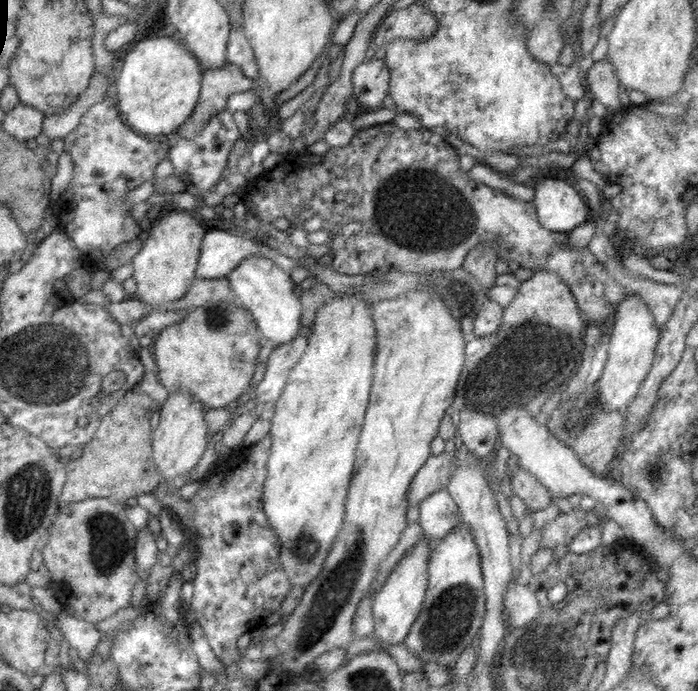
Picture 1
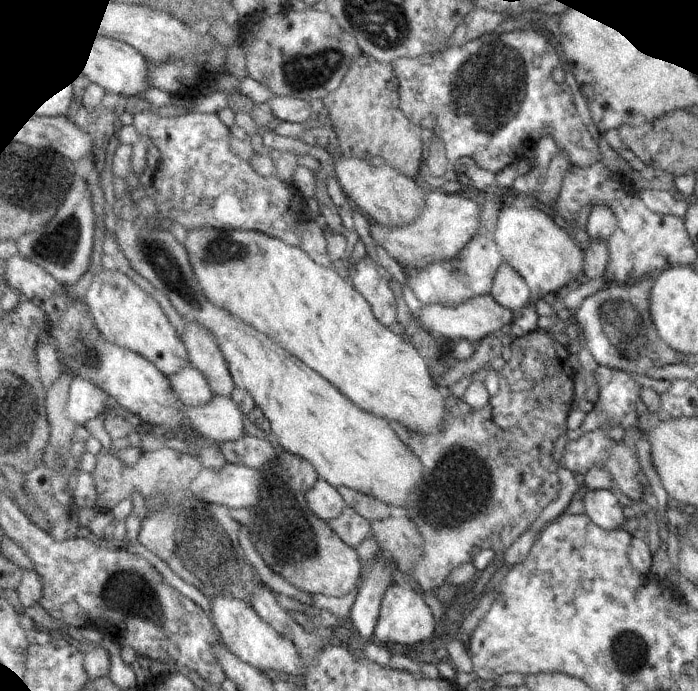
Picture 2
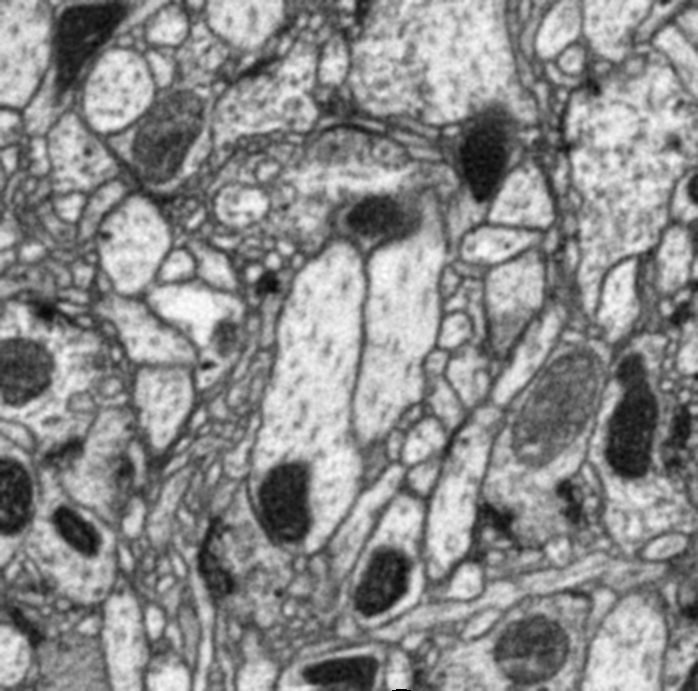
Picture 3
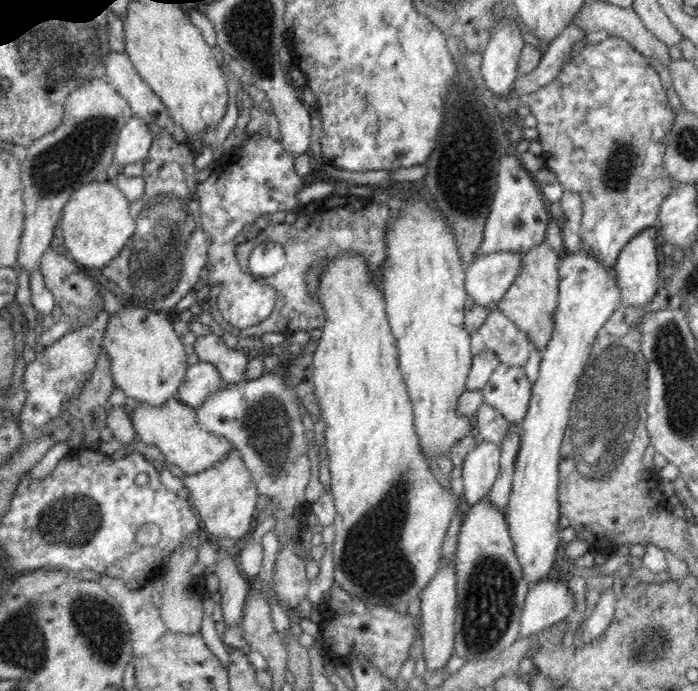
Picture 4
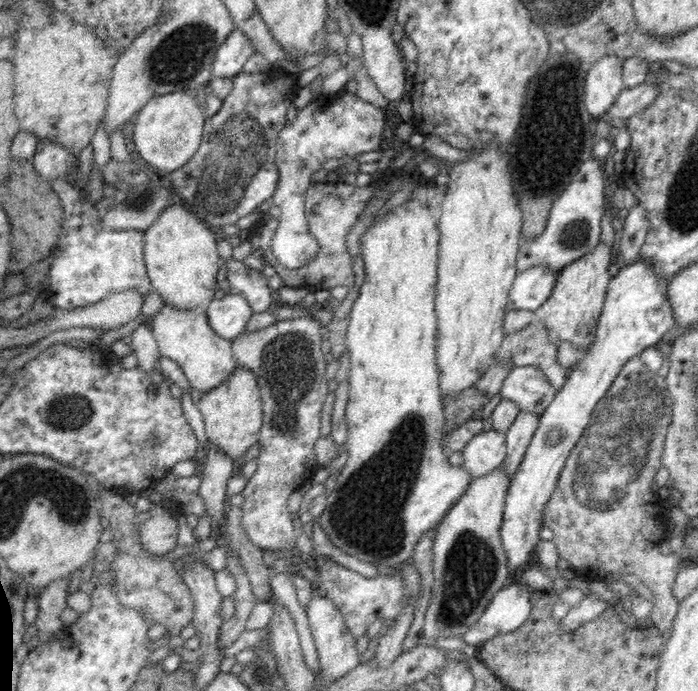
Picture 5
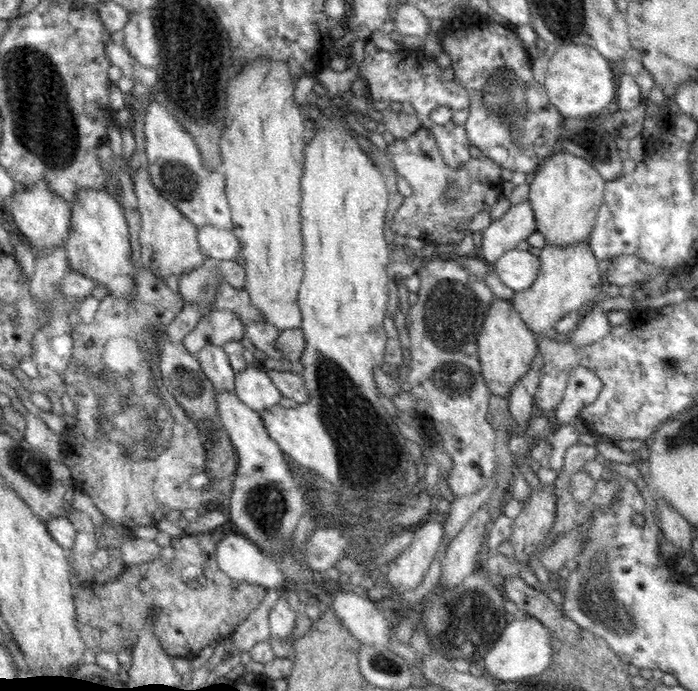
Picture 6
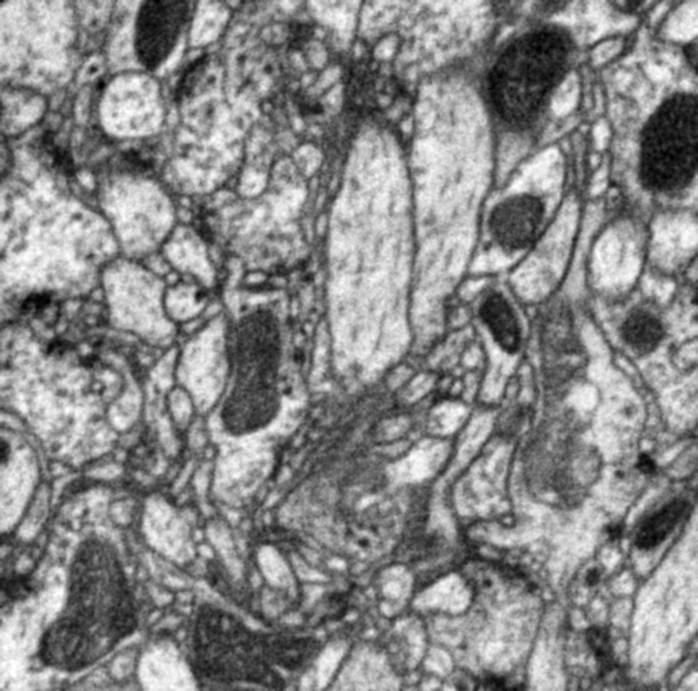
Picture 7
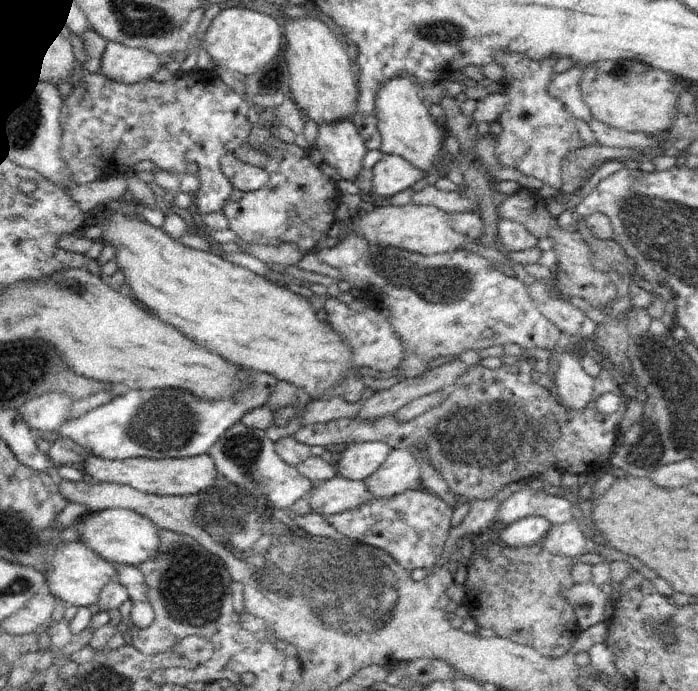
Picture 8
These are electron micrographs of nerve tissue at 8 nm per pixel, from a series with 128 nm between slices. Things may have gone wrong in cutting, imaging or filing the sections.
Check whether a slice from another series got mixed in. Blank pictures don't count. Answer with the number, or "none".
none

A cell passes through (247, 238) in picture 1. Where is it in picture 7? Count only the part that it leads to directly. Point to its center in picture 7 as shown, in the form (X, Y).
(183, 302)

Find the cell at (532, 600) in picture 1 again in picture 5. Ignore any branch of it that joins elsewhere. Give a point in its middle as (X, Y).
(508, 610)

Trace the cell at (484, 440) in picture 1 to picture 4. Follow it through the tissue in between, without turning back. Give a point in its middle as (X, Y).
(491, 426)

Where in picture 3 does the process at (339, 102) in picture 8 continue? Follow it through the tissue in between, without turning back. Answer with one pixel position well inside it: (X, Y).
(131, 242)

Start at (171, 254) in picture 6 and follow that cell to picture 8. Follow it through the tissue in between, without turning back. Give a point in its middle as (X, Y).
(174, 476)

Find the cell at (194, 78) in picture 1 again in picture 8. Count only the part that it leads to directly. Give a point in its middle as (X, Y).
(243, 40)

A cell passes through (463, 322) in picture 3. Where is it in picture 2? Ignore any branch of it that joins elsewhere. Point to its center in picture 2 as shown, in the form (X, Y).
(324, 500)

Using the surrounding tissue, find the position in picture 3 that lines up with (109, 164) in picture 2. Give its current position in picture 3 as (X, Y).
(262, 673)

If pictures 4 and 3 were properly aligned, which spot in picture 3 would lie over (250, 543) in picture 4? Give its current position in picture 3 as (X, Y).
(175, 440)

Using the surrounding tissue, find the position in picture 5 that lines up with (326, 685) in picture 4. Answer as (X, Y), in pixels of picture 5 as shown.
(283, 635)

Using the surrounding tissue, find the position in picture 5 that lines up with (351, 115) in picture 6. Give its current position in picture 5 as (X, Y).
(392, 166)

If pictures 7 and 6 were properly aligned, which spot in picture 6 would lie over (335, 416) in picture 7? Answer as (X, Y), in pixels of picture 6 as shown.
(368, 382)

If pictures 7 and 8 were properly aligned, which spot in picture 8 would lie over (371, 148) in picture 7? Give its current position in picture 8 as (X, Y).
(164, 270)

